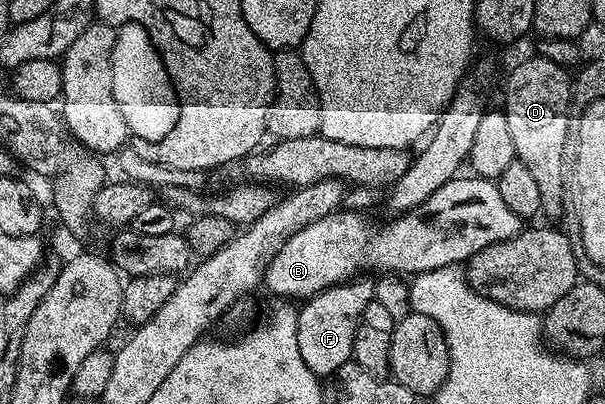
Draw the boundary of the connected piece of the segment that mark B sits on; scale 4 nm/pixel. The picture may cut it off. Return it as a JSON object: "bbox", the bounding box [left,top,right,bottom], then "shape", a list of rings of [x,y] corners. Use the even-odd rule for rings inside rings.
{"bbox":[265,175,524,299],"shape":[[[459,175],[444,183],[440,191],[432,191],[432,195],[428,195],[423,205],[417,205],[407,213],[395,216],[391,225],[370,226],[368,218],[370,217],[361,212],[335,211],[296,231],[282,244],[266,266],[265,288],[270,288],[278,299],[309,299],[334,285],[355,280],[361,274],[358,273],[361,269],[366,275],[417,275],[433,269],[449,269],[469,261],[472,255],[484,251],[484,247],[492,247],[492,243],[512,239],[524,228],[523,218],[505,205],[497,184],[473,175]]]}

